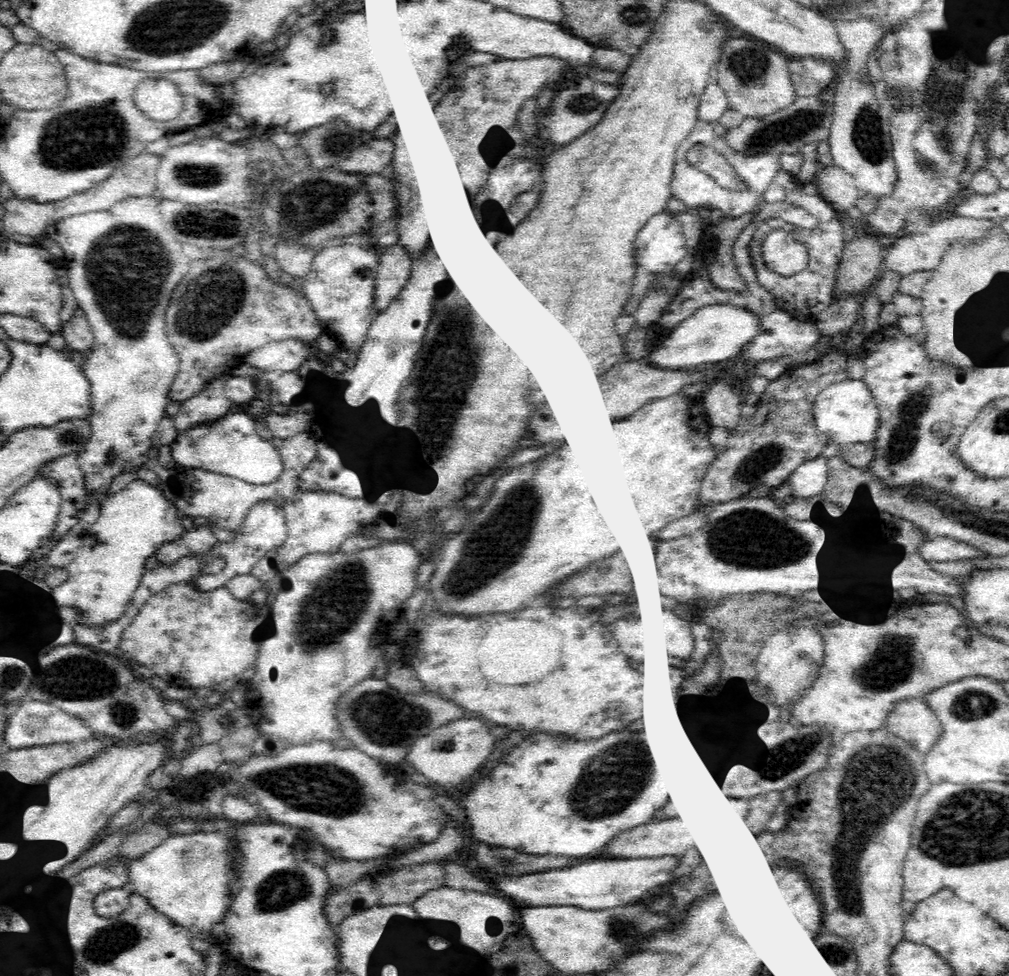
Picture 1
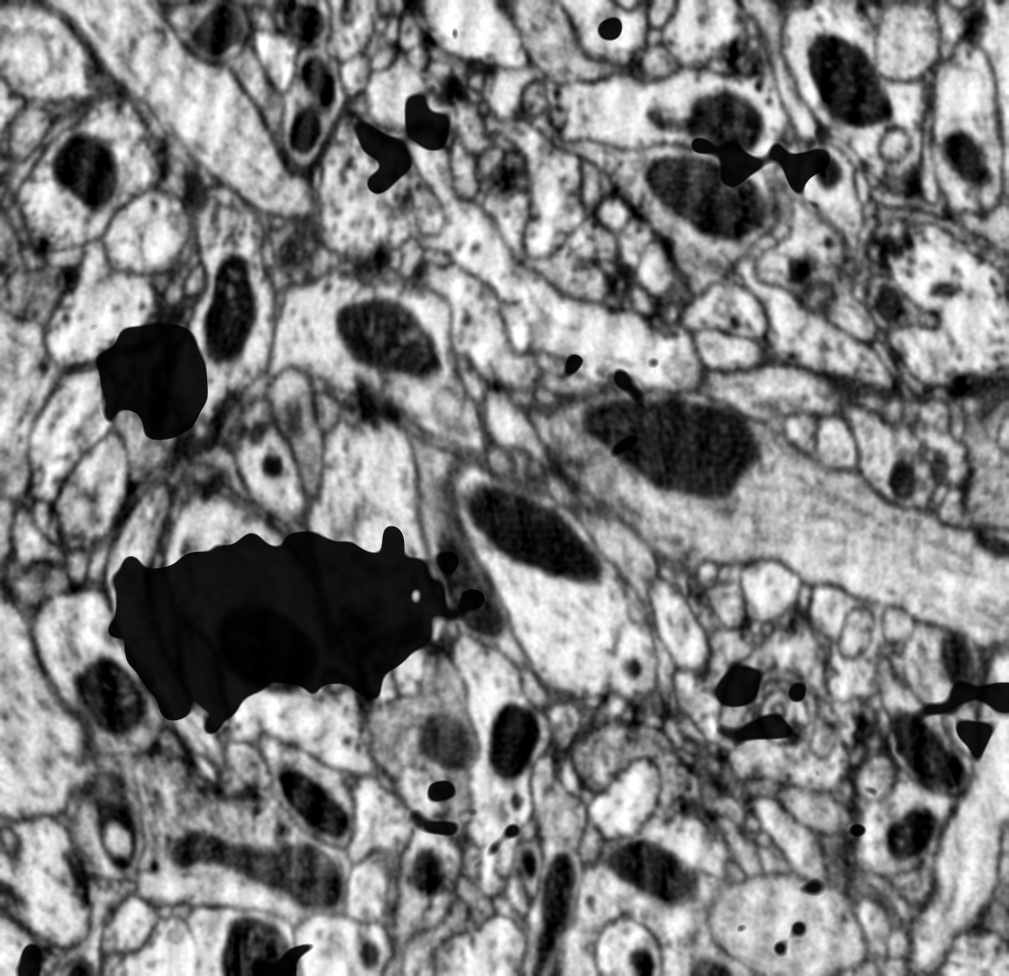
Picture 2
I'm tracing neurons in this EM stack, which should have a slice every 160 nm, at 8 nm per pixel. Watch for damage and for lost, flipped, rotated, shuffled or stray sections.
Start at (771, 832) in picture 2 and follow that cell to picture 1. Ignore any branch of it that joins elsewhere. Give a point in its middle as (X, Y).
(919, 252)

